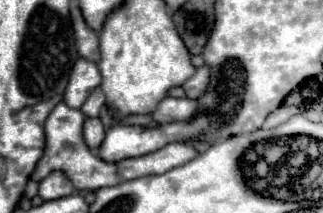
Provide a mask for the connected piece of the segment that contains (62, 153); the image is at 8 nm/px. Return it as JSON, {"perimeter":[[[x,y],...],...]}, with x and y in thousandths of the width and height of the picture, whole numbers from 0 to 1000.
{"perimeter":[[[186,479],[155,526],[155,554],[142,563],[142,704],[136,704],[136,732],[124,742],[124,761],[118,761],[118,779],[111,779],[105,817],[99,817],[99,845],[124,854],[161,798],[192,798],[223,845],[235,892],[310,892],[310,883],[359,873],[365,854],[378,854],[378,836],[365,836],[359,770],[334,770],[322,751],[310,751],[260,676],[260,648],[254,648],[260,554],[266,545],[248,516],[229,516],[229,507],[204,498],[198,479]]]}

